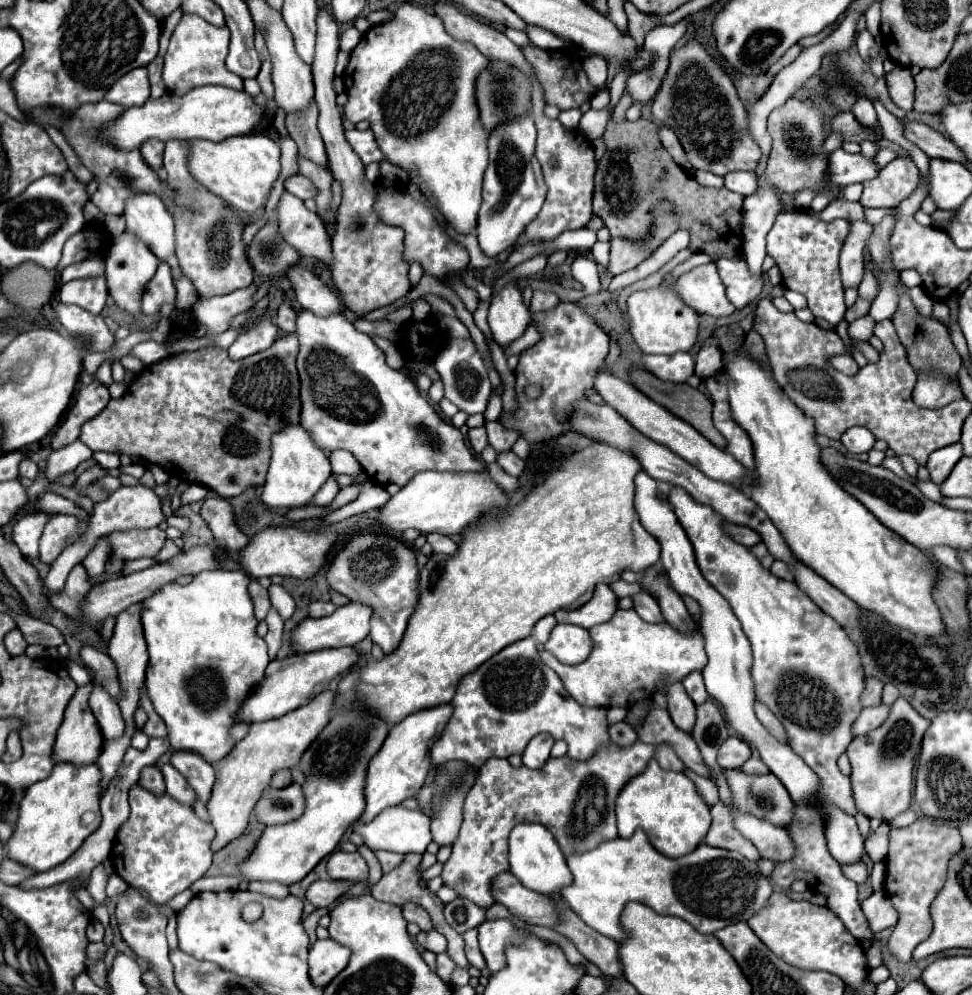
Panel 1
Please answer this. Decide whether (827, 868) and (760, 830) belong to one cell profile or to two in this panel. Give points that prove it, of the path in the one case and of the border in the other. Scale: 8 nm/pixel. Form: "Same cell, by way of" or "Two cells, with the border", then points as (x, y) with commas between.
Two cells, with the border (775, 863), (785, 863), (792, 860), (796, 854), (796, 844), (792, 841), (790, 832), (787, 829)

